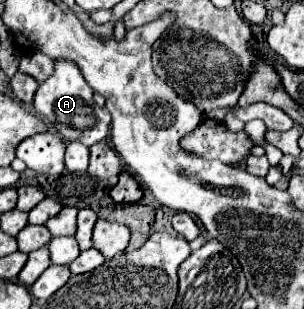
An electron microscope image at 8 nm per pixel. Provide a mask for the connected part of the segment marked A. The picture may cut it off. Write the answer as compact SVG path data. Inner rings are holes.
M58 61L54 67L54 75L46 79L36 95L34 109L38 115L46 117L54 129L62 135L62 139L82 139L86 147L92 147L98 141L104 141L110 131L110 115L92 101L92 89L80 75L80 69L72 61Z

